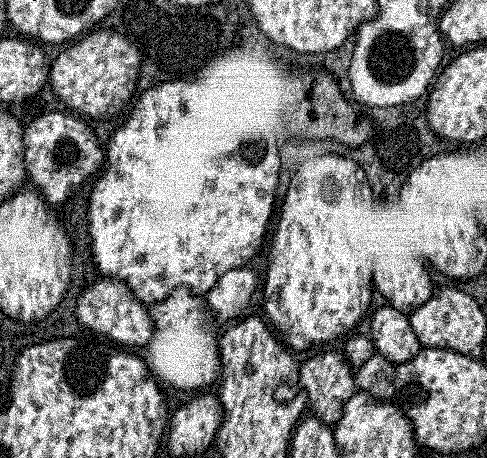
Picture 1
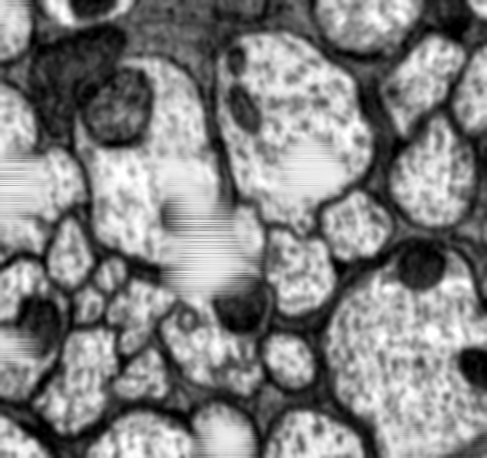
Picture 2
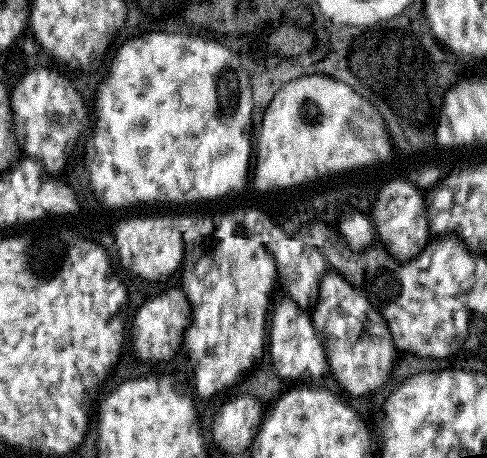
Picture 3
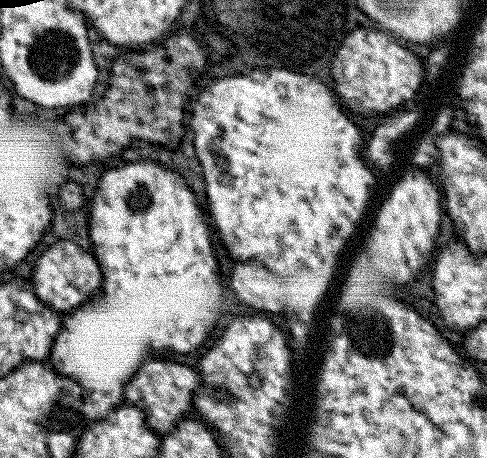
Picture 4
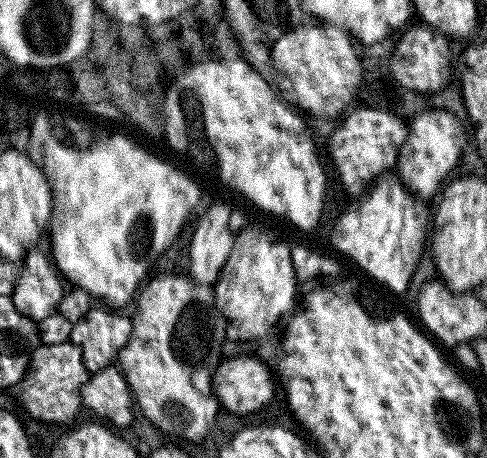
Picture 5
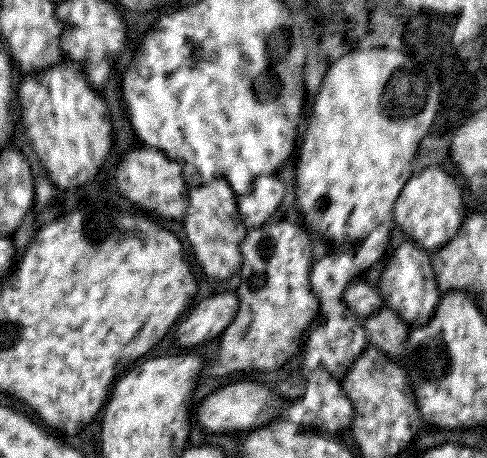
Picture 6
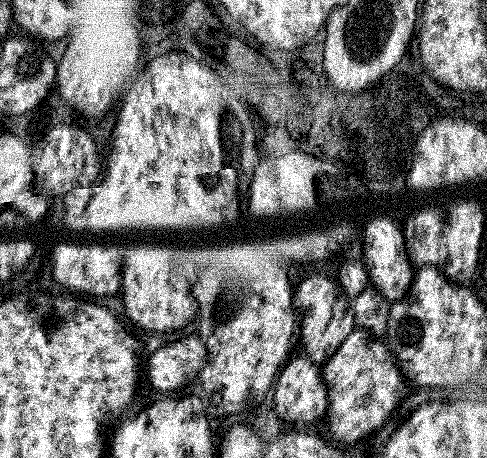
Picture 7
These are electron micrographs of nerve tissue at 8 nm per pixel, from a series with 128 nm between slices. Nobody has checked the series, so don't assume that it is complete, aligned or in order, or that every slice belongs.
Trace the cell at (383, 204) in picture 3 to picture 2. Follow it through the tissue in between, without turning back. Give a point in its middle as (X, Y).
(71, 258)

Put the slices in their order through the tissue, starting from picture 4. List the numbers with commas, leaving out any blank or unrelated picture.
4, 1, 3, 7, 6, 5, 2

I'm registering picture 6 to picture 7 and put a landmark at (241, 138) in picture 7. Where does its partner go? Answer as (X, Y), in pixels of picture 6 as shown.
(290, 55)

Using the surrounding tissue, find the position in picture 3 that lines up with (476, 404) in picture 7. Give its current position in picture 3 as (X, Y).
(465, 368)

